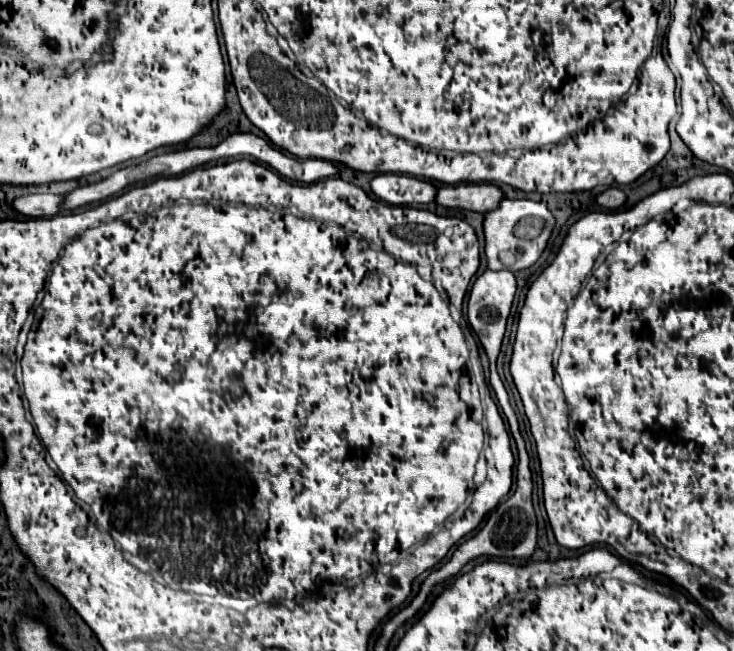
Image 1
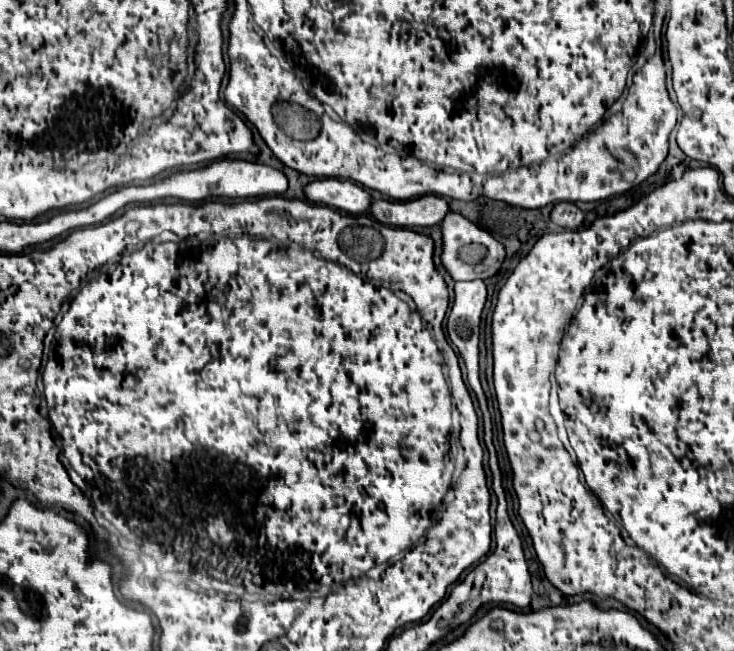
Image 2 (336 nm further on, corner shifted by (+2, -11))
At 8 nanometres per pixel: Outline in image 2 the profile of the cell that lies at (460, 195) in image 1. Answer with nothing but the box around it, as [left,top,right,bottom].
[370,196,450,228]

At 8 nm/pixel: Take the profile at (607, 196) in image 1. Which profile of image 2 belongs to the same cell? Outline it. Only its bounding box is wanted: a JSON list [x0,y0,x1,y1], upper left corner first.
[550,202,584,230]

